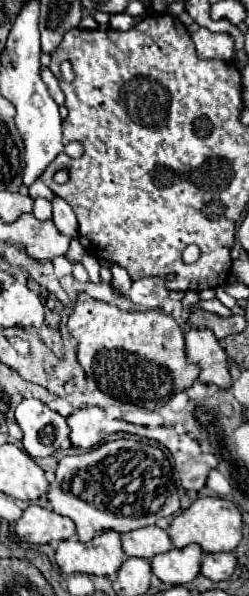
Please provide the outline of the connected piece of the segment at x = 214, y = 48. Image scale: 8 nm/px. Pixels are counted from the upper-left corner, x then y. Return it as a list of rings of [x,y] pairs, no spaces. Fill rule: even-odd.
[[[195,22],[189,26],[189,34],[197,48],[199,58],[213,58],[213,60],[225,60],[225,62],[231,60],[233,38],[229,34],[215,34]]]

